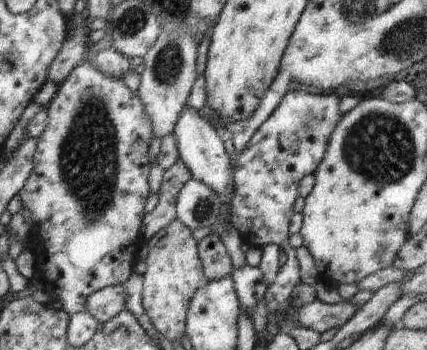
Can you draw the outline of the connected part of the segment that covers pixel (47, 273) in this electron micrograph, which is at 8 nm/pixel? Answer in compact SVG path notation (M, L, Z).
M93 62L80 63L58 86L54 98L46 105L48 126L40 135L37 141L37 151L33 158L33 171L28 177L24 188L19 192L23 208L28 208L32 213L33 225L36 227L32 234L29 246L35 254L35 276L46 280L52 284L52 292L56 296L51 296L53 300L61 304L61 309L69 315L81 313L85 310L86 301L90 294L100 289L112 286L123 285L133 273L132 264L136 260L138 251L144 246L141 236L141 228L145 215L144 205L148 195L151 193L148 186L148 174L150 174L151 163L148 159L148 146L153 136L151 122L145 113L142 101L139 99L137 91L130 89L120 79L114 79L110 75L104 74Z

